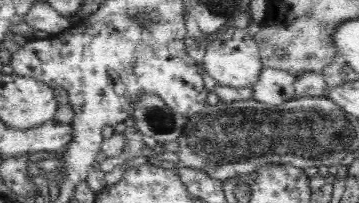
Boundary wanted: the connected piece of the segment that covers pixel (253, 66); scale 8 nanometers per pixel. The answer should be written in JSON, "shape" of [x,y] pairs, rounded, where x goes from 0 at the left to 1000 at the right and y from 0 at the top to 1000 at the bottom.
{"shape":[[[621,143],[604,172],[582,187],[577,266],[571,266],[571,330],[616,419],[666,443],[682,438],[696,453],[727,394],[727,365],[738,330],[730,305],[719,217],[685,148]]]}

